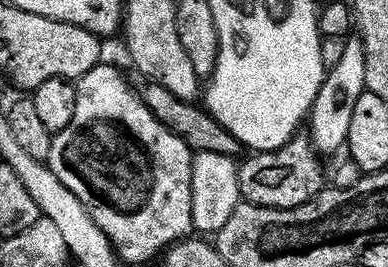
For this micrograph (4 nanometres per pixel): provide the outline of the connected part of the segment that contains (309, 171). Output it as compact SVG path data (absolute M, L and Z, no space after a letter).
M295 134L286 144L279 146L274 152L259 152L250 155L250 157L250 160L242 159L237 170L242 201L268 208L290 208L315 198L321 193L321 189L326 187L327 172L321 169L322 157L314 148L308 135Z

